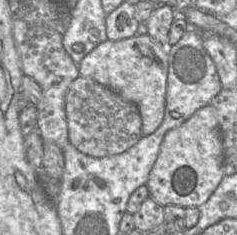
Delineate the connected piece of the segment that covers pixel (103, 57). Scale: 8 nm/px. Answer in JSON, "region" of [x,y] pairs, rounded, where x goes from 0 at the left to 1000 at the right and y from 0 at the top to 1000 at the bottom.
{"region":[[[624,145],[494,174],[447,170],[388,209],[325,277],[338,323],[447,366],[565,438],[591,481],[599,579],[633,574],[679,528],[696,472],[709,200]]]}

